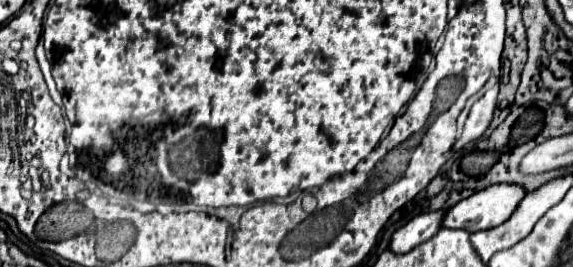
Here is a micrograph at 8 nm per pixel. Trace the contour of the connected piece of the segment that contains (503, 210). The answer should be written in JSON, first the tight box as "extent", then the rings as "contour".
{"extent":[443,183,525,233],"contour":[[[517,183],[489,185],[487,189],[473,193],[471,197],[451,207],[443,221],[443,227],[467,229],[469,233],[497,227],[509,219],[525,195],[525,187]]]}

